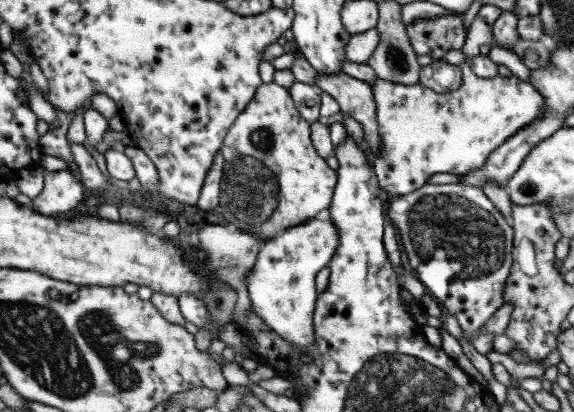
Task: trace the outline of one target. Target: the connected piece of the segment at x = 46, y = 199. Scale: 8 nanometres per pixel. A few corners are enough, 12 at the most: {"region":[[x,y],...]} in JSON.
{"region":[[71,169],[44,174],[33,209],[66,214],[83,199]]}

